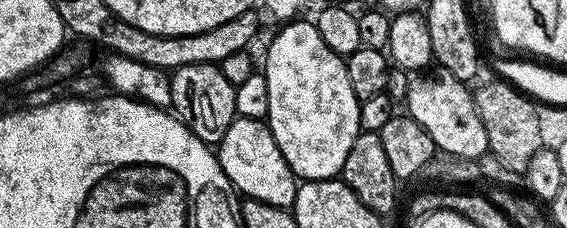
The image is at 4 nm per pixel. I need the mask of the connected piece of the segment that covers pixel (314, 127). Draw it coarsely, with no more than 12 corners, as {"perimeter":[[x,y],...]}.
{"perimeter":[[310,19],[261,68],[270,128],[300,181],[338,177],[361,101]]}

